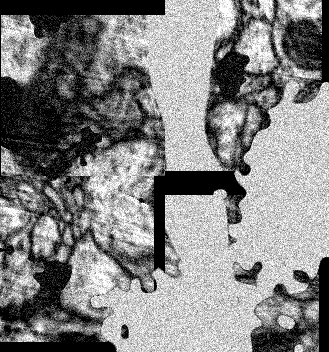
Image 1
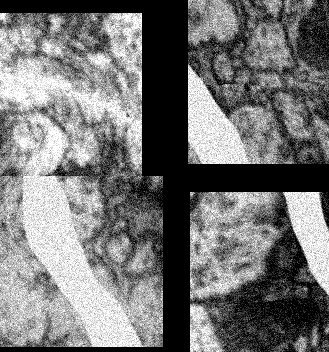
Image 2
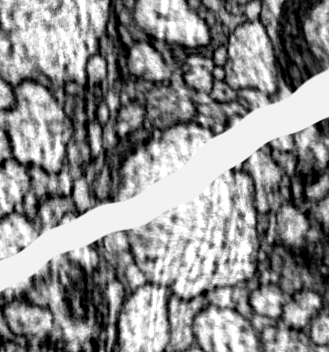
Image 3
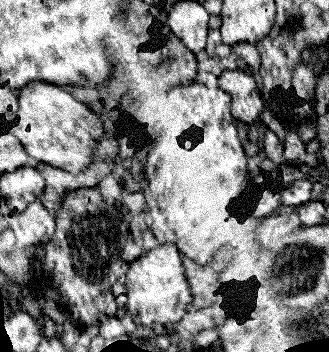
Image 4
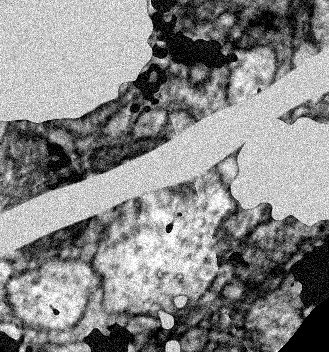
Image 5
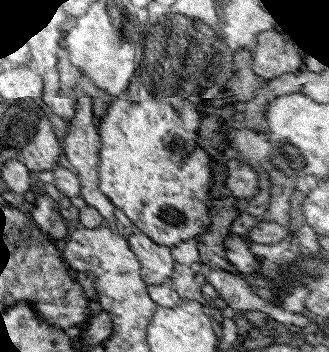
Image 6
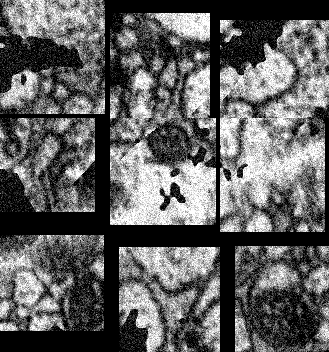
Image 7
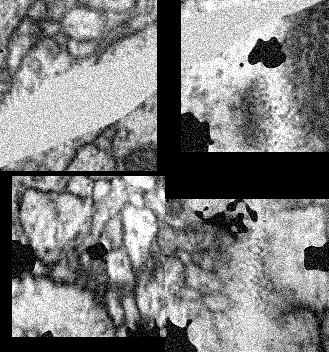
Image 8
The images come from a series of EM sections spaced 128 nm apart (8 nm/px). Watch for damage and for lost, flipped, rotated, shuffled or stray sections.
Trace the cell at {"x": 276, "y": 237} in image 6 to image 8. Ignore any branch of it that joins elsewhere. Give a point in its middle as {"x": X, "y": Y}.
{"x": 201, "y": 280}

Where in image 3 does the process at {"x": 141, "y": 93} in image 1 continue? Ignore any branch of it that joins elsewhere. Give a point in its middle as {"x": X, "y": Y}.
{"x": 198, "y": 69}

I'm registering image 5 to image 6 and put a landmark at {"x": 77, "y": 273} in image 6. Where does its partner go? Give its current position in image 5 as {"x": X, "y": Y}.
{"x": 275, "y": 282}

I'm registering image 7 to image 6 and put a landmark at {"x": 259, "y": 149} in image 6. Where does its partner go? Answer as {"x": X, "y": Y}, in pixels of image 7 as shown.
{"x": 20, "y": 154}

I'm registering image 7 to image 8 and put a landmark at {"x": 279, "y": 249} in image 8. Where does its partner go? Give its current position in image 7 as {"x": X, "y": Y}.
{"x": 7, "y": 143}

